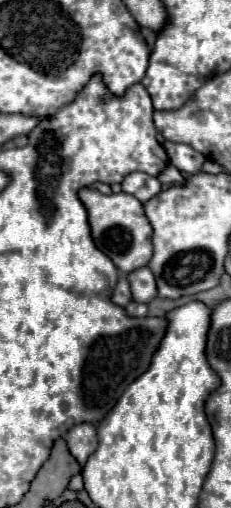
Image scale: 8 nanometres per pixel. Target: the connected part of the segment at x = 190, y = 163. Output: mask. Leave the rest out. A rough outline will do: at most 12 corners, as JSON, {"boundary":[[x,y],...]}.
{"boundary":[[164,143],[170,163],[182,173],[198,173],[206,157],[190,145]]}

